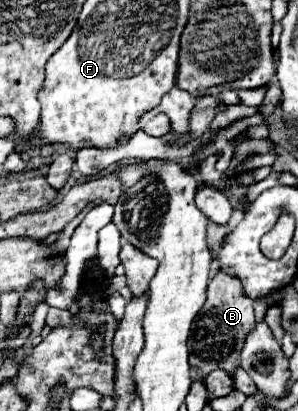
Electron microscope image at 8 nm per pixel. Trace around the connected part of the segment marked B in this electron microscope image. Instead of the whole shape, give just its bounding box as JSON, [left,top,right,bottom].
[189,271,255,381]

